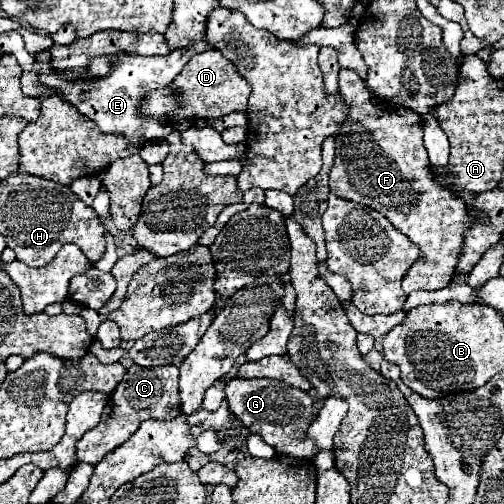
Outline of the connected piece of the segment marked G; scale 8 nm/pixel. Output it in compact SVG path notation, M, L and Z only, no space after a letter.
M233 378L225 384L225 396L229 400L231 412L251 430L251 434L259 434L277 452L289 454L295 458L317 456L319 448L315 440L307 436L307 426L313 424L313 418L317 418L315 398L311 394L297 390L281 380Z

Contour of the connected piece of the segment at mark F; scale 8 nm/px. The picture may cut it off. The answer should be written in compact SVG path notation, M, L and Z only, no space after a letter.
M341 70L339 72L339 92L343 100L349 104L349 116L341 126L341 136L337 136L337 146L335 146L335 164L329 174L329 186L331 192L337 194L343 200L359 202L363 206L369 206L377 212L381 212L389 222L405 234L413 244L421 248L421 260L413 264L413 268L407 272L403 280L405 292L413 290L441 290L447 284L451 284L459 252L463 246L463 234L469 226L469 214L467 214L467 204L459 198L453 196L447 188L443 188L429 172L429 158L421 140L421 124L407 124L409 120L415 120L415 114L409 112L405 118L397 114L395 110L389 110L381 102L375 100L375 96L365 88L363 80L353 72L353 70Z

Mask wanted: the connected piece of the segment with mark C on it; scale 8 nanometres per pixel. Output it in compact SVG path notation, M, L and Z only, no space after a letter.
M133 364L121 384L113 390L105 412L101 416L101 422L83 434L83 438L77 442L77 462L85 462L85 464L99 464L107 452L111 452L113 448L121 446L125 440L129 440L129 436L139 428L141 422L145 420L173 420L181 414L181 404L179 404L179 368L169 364L169 366L161 366L161 368L143 368Z

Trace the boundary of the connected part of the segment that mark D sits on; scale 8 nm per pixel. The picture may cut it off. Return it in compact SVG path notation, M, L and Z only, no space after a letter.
M205 50L201 54L195 54L181 74L173 80L173 84L181 90L181 102L177 102L169 90L161 88L145 96L141 104L141 114L143 116L153 116L161 122L175 124L179 118L197 118L197 120L207 120L207 118L221 118L231 112L245 112L247 110L247 100L251 94L251 86L245 84L241 74L235 70L235 66L221 56L219 50Z

